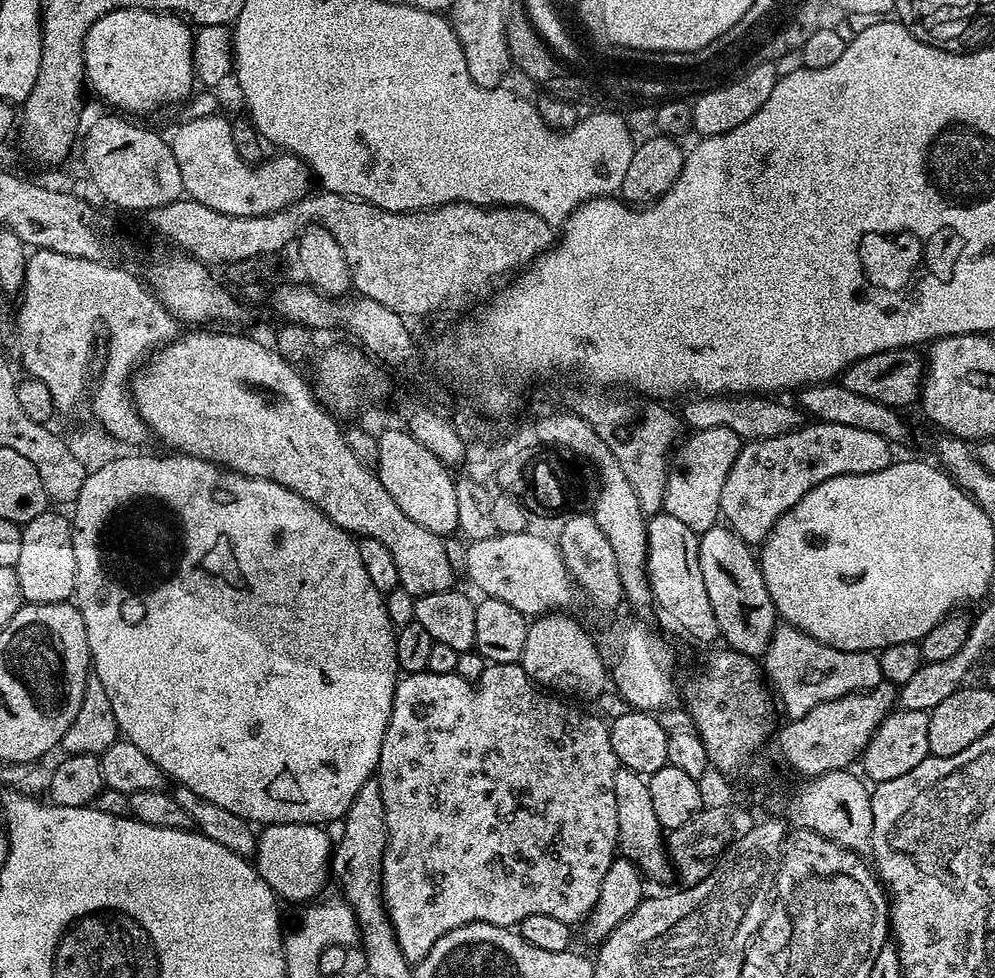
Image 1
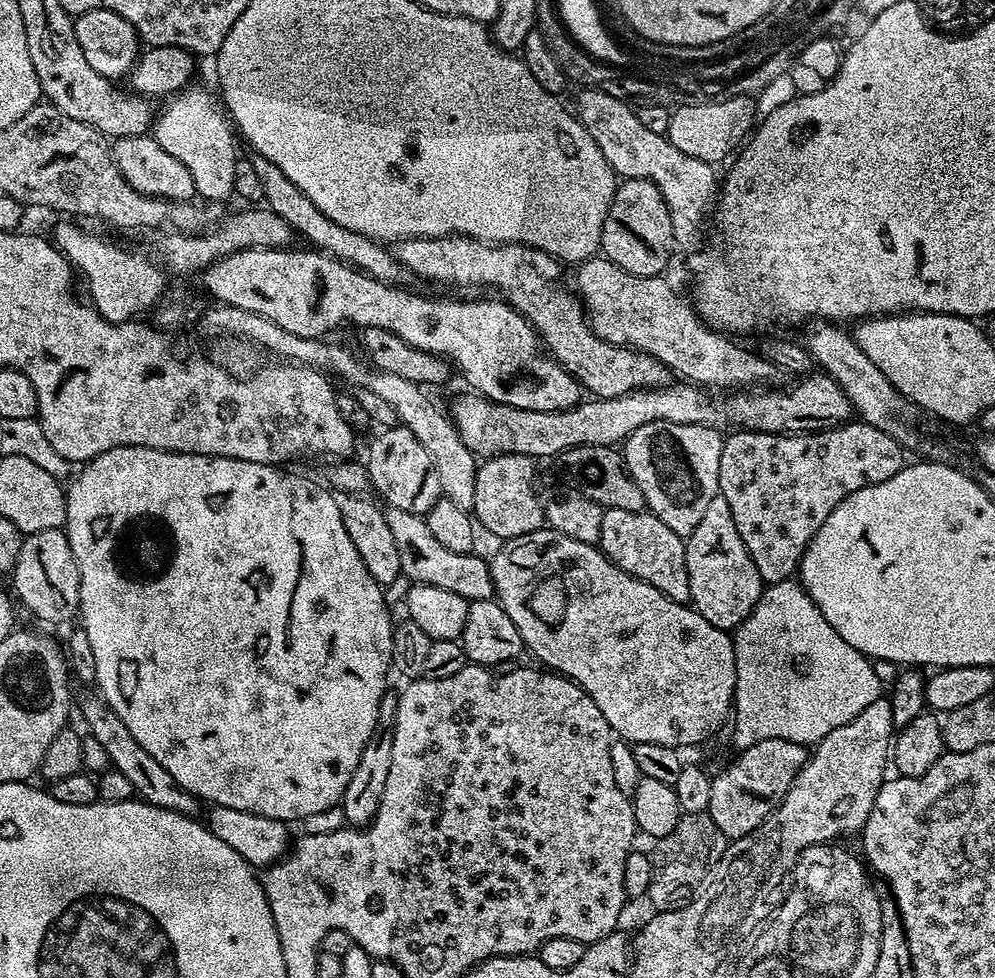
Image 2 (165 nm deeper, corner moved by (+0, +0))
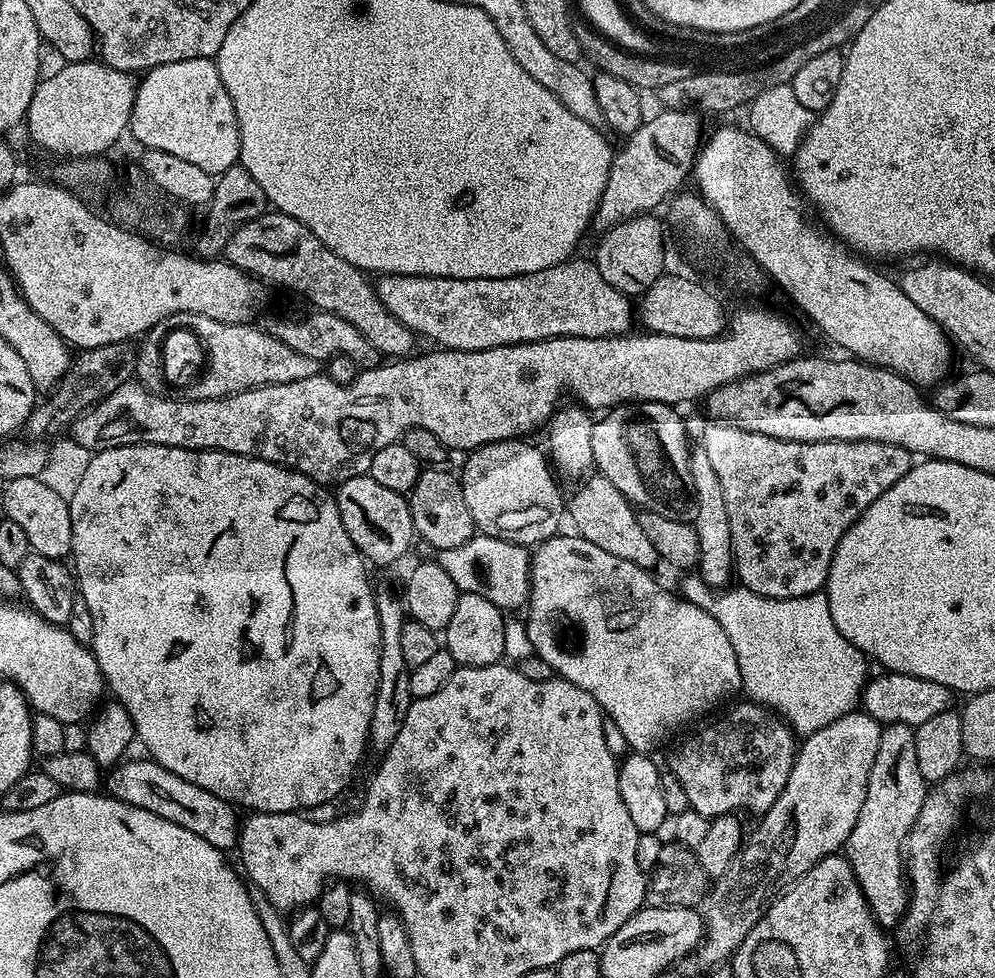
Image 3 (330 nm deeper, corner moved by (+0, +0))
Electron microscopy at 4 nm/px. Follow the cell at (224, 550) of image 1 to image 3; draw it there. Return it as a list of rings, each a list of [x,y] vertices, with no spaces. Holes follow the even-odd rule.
[[[127,444],[117,448],[105,448],[93,455],[92,461],[82,475],[72,500],[69,503],[70,522],[73,523],[71,563],[74,565],[74,576],[78,581],[78,594],[86,600],[94,622],[93,640],[90,649],[96,656],[107,691],[129,712],[133,719],[135,739],[144,743],[144,748],[151,759],[157,760],[166,770],[178,774],[178,778],[186,778],[186,782],[194,782],[194,786],[202,786],[202,790],[210,790],[210,794],[218,794],[218,798],[227,800],[233,806],[239,806],[252,812],[300,812],[312,810],[327,800],[332,800],[352,780],[356,767],[360,764],[364,752],[368,748],[368,731],[370,718],[374,714],[374,702],[378,690],[378,658],[380,657],[380,627],[376,613],[376,592],[368,581],[369,569],[360,551],[350,542],[350,534],[346,534],[346,526],[342,526],[340,511],[336,505],[336,497],[327,487],[314,483],[301,472],[284,468],[281,464],[271,464],[265,460],[256,460],[253,456],[239,456],[229,452],[215,450],[197,450],[195,448],[175,448],[161,444]]]

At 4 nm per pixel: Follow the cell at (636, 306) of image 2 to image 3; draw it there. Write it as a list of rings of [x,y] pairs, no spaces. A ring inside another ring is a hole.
[[[569,258],[558,266],[550,266],[546,270],[538,270],[534,274],[522,274],[521,276],[511,276],[510,278],[450,278],[449,276],[380,276],[375,281],[374,287],[382,306],[402,322],[404,328],[416,333],[417,337],[433,340],[433,345],[444,350],[454,352],[477,352],[478,350],[490,350],[491,348],[501,348],[507,344],[533,344],[535,340],[549,340],[555,336],[581,336],[582,338],[602,338],[603,336],[623,336],[631,333],[632,316],[634,320],[634,304],[624,293],[614,290],[602,274],[598,274],[595,263],[591,259],[576,260]]]

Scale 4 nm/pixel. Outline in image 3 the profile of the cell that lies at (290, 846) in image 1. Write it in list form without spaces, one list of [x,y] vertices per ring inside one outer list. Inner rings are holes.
[[[143,759],[121,763],[112,772],[110,792],[115,799],[150,810],[150,814],[158,814],[158,818],[166,818],[166,822],[174,822],[174,826],[182,826],[190,834],[198,834],[198,838],[206,838],[215,848],[237,847],[241,821],[238,816],[236,820],[237,809],[233,805],[218,798],[218,794],[210,794],[210,790],[202,790],[202,786],[194,786],[194,782],[186,782],[186,778],[178,778],[178,774],[166,770],[157,760]]]

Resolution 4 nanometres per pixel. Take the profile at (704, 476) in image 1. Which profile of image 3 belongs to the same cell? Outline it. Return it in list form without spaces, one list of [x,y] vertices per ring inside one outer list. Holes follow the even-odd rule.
[[[641,400],[630,404],[617,404],[609,408],[604,416],[594,423],[594,458],[599,475],[610,478],[614,486],[633,506],[657,512],[671,520],[695,521],[698,498],[694,490],[694,478],[690,472],[690,443],[684,420],[677,409],[670,404],[659,404]]]

